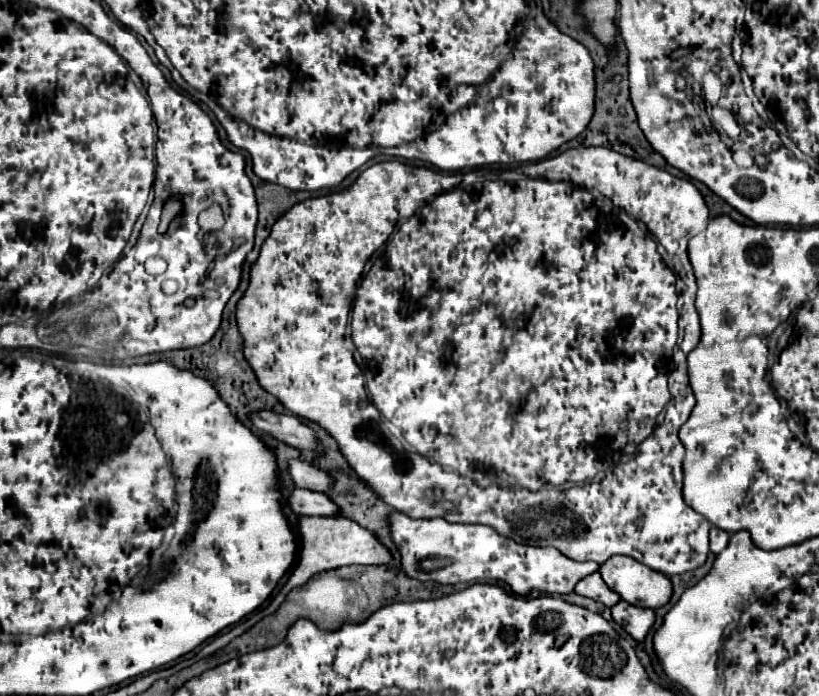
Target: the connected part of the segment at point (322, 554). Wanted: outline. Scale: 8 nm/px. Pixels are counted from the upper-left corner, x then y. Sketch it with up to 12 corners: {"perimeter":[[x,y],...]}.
{"perimeter":[[301,517],[299,563],[263,611],[221,634],[223,649],[273,614],[291,589],[345,565],[389,565],[391,551],[347,517]]}

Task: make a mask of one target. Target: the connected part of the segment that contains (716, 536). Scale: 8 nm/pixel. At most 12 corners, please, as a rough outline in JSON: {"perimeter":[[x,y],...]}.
{"perimeter":[[711,529],[711,551],[717,555],[727,547],[729,533]]}

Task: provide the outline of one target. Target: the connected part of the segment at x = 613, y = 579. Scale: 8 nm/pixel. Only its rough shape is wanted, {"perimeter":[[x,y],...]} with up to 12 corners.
{"perimeter":[[627,555],[599,567],[607,587],[631,605],[659,609],[669,577]]}

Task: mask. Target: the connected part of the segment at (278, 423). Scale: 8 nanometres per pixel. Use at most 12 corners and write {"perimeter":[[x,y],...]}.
{"perimeter":[[251,415],[257,429],[299,449],[315,451],[319,437],[297,415]]}

